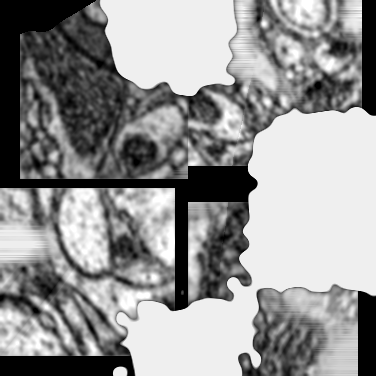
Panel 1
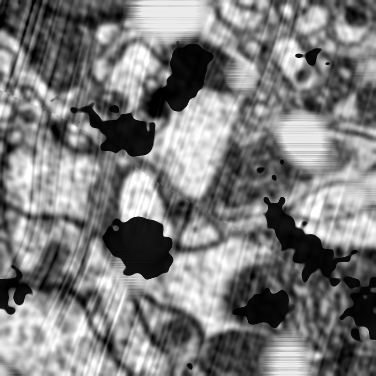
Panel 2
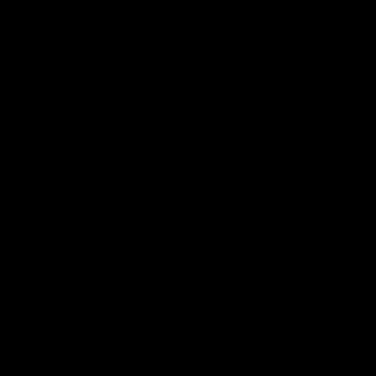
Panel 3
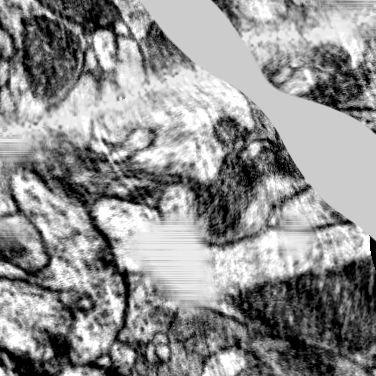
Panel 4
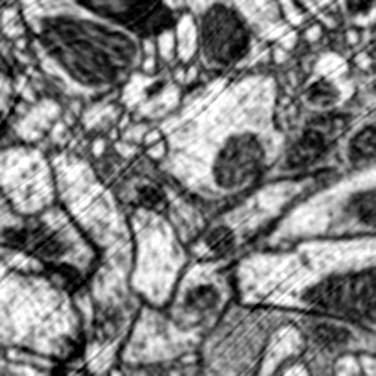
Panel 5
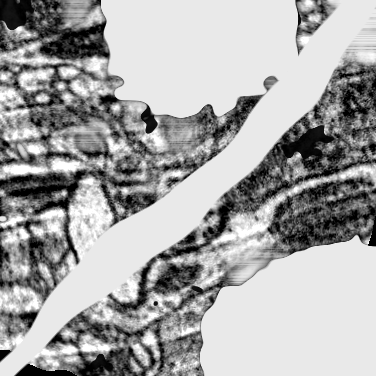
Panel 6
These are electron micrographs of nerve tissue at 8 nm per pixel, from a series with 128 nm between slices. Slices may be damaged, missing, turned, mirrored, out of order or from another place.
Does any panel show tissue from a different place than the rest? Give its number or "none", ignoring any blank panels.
none

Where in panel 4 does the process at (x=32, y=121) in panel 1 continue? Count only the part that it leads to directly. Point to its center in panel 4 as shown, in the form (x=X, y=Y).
(x=0, y=44)

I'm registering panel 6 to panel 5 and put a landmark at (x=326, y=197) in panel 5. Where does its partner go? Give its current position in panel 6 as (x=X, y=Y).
(x=288, y=200)

